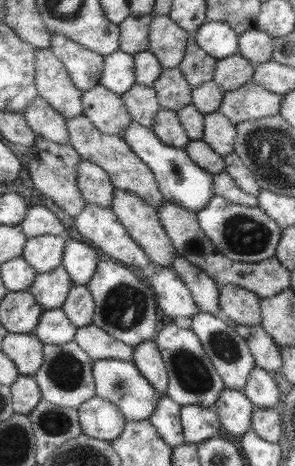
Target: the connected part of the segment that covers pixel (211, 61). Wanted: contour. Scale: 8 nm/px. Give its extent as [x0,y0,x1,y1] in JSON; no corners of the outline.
[180,34,218,88]

